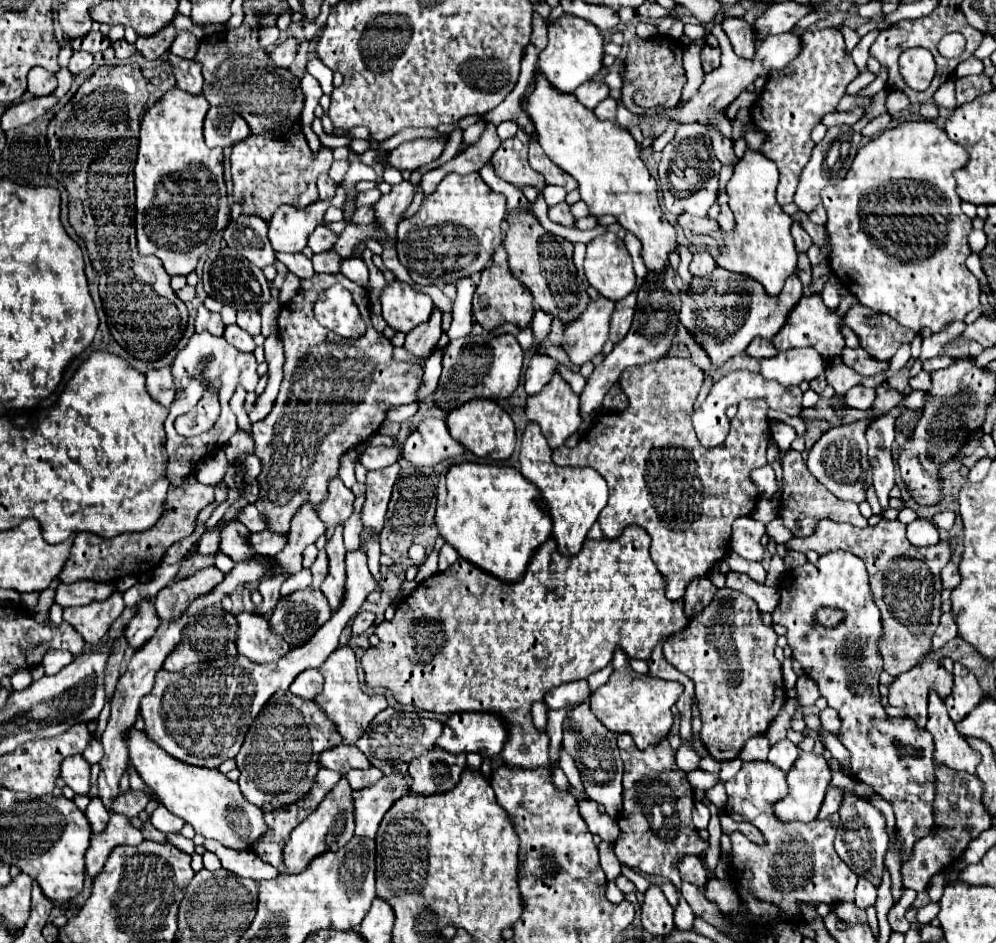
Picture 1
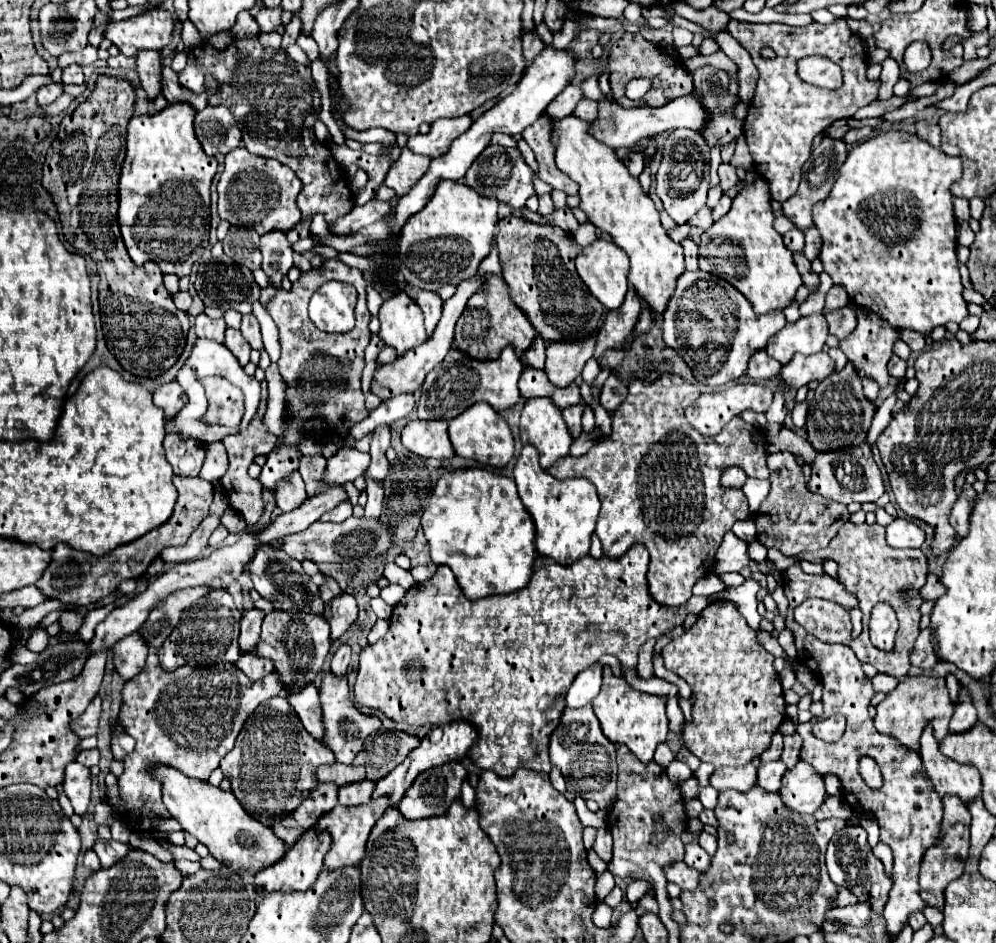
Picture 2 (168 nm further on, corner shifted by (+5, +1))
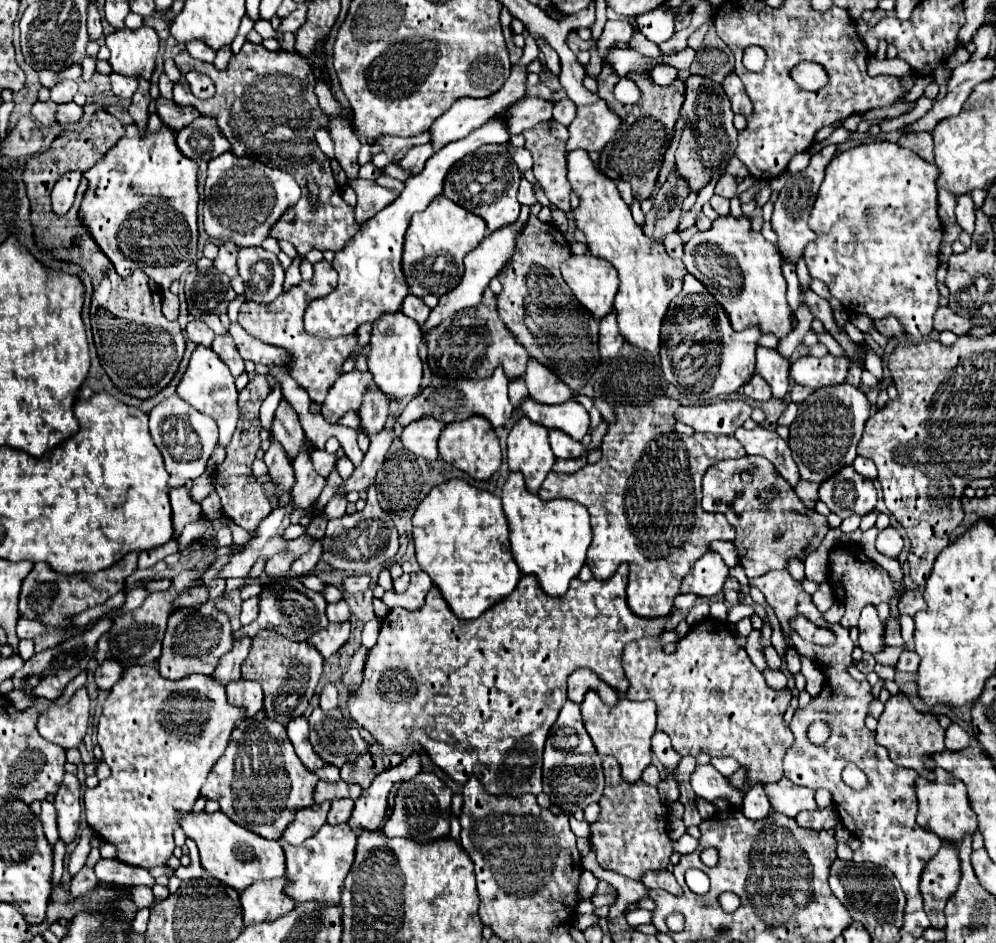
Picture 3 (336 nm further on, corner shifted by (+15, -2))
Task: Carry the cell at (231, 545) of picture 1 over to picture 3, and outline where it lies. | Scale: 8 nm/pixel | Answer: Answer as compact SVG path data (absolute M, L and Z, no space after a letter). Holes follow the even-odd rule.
M272 578L262 588L258 618L252 624L236 630L234 632L234 642L244 638L244 636L252 638L260 630L274 630L274 632L280 632L282 636L286 636L288 640L308 642L312 632L318 632L320 628L326 628L326 626L328 626L326 600L324 600L322 594L316 594L316 592L310 592L310 590L300 594L292 586L290 586L290 592L288 592L288 578Z

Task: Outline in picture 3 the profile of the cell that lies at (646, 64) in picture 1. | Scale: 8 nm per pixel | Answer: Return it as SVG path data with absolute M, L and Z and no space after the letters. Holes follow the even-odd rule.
M604 66L602 74L598 76L598 96L606 100L606 104L612 108L612 112L620 114L622 120L622 132L624 132L624 140L610 140L606 144L606 148L600 152L600 160L598 160L598 170L602 174L606 174L610 180L626 180L632 184L632 192L636 200L646 200L652 196L654 184L658 180L658 172L662 166L662 158L666 148L672 142L674 136L674 124L680 118L680 104L684 102L684 82L674 80L672 86L662 88L658 84L654 84L648 74L638 74L638 72L628 72L628 78L636 82L636 86L640 88L642 96L638 104L620 104L612 90L614 84L618 82L618 76Z

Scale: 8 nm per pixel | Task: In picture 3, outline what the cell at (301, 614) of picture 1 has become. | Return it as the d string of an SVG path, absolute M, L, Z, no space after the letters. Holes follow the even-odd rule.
M262 630L252 638L250 654L242 664L242 680L260 682L264 690L266 716L286 726L288 720L294 720L296 716L304 716L306 708L310 706L322 674L322 664L324 658L308 642L298 644L280 636L278 632Z

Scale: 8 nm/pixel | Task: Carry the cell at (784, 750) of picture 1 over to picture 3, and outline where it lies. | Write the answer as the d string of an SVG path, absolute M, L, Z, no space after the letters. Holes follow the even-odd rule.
M756 784L748 790L748 794L744 796L744 804L742 804L742 814L750 820L764 820L768 818L768 814L772 814L770 802L764 794L762 784Z

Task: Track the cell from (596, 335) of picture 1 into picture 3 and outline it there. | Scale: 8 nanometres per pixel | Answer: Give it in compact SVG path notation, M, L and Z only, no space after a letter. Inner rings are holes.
M536 360L528 362L524 382L528 386L530 398L538 404L562 404L572 396L570 388L564 382L560 382L554 372L544 368Z

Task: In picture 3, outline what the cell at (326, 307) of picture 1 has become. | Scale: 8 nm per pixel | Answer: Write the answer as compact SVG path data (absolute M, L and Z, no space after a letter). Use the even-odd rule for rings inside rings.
M498 114L492 120L488 120L480 130L474 130L462 140L446 144L440 152L436 152L428 160L426 168L406 182L406 188L394 200L394 204L386 206L374 218L364 222L358 234L352 238L352 242L348 242L340 252L334 254L332 266L340 274L338 286L330 296L324 296L308 306L304 316L306 332L316 338L338 338L354 334L356 328L364 322L376 322L384 312L398 312L402 300L410 294L408 282L402 272L402 246L412 214L426 210L432 198L442 192L444 176L448 174L454 162L458 162L466 154L476 152L482 144L504 144L508 142L508 138L510 134L504 126L504 118L502 114Z

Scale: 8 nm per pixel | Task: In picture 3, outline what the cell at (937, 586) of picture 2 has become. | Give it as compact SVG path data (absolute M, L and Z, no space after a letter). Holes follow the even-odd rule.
M920 590L904 592L902 598L900 598L900 602L898 602L900 614L908 614L908 616L914 616L916 612L920 612L920 610L924 610L924 608L926 608L926 602L924 602Z

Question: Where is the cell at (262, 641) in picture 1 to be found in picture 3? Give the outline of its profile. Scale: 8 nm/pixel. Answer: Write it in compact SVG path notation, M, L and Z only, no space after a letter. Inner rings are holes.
M238 680L226 686L226 696L232 706L244 710L246 718L252 718L258 710L264 708L264 694L258 682L252 680Z

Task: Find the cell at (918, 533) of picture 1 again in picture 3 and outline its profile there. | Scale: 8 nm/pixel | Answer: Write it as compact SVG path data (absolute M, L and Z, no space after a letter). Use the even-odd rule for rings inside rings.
M888 526L886 530L882 530L876 538L876 550L884 556L892 556L896 558L900 552L902 552L902 546L904 546L904 540L900 536L900 532L892 526Z

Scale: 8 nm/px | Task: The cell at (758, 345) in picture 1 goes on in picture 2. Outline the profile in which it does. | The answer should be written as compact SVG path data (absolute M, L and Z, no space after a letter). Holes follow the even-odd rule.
M758 349L758 353L752 353L748 361L748 377L752 379L772 379L778 377L780 365L774 361L764 349Z

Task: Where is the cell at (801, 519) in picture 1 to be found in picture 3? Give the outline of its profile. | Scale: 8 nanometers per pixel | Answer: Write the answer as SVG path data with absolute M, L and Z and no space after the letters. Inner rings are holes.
M744 456L738 460L724 460L720 464L714 464L712 468L708 468L708 472L704 474L702 480L702 508L708 512L724 512L724 516L728 516L728 522L732 524L732 528L736 528L736 550L740 556L740 566L744 568L748 578L756 578L762 576L768 570L774 568L786 568L790 558L798 558L798 560L806 560L806 556L810 552L814 552L820 542L824 540L824 536L828 534L828 522L826 516L818 514L818 512L810 512L806 508L796 510L796 494L794 490L788 486L788 482L776 474L776 468L772 466L770 460L764 460L764 456ZM742 472L750 472L752 474L752 482L744 484L740 480Z

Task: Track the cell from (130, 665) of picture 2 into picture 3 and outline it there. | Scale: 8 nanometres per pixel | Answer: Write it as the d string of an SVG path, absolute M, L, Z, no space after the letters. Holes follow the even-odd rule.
M104 660L94 672L94 680L98 690L110 690L122 676L122 666L116 660Z

